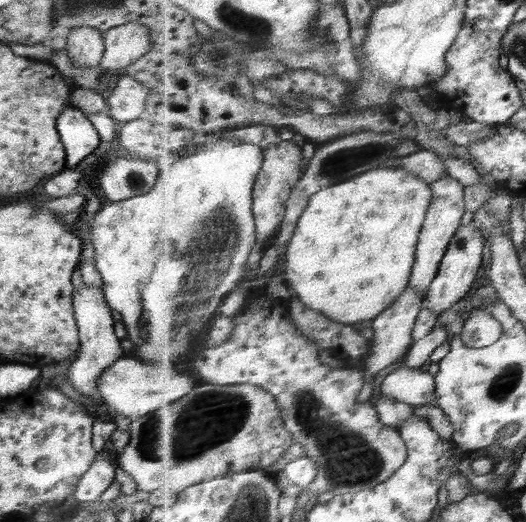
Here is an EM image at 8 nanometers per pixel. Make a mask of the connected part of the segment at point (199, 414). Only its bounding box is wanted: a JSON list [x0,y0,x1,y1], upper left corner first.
[115,384,294,502]

